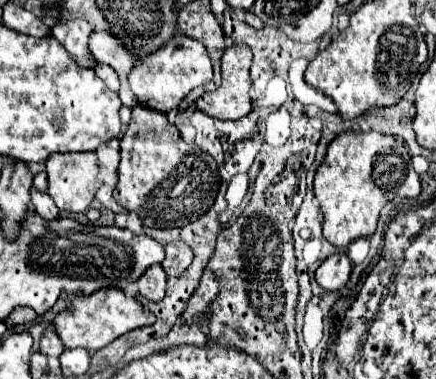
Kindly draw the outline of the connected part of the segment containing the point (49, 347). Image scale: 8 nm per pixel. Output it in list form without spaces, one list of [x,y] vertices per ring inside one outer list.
[[[47,328],[47,330],[41,334],[39,352],[45,354],[45,356],[55,356],[55,358],[59,358],[63,350],[65,350],[65,348],[63,348],[59,336],[53,332],[53,328]]]

